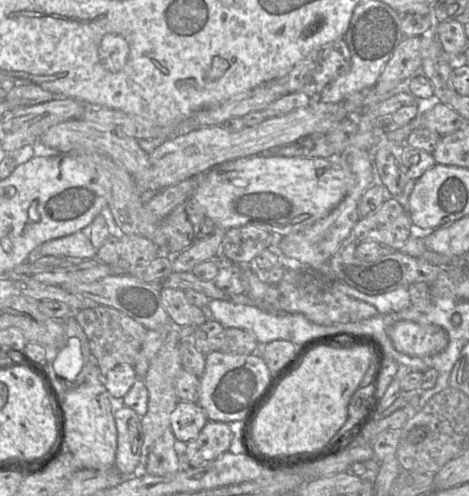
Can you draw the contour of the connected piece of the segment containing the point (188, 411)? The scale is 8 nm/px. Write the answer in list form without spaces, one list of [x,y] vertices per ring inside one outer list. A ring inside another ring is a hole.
[[[179,401],[171,414],[170,421],[176,439],[189,442],[199,436],[208,417],[198,403]]]

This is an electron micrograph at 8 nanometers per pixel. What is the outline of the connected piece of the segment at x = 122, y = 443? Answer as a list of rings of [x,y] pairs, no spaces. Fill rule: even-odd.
[[[127,406],[115,412],[117,451],[115,467],[124,476],[132,476],[140,462],[144,440],[142,417]]]

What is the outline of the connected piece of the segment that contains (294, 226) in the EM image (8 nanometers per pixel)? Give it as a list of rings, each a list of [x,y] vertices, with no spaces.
[[[258,154],[224,162],[200,177],[193,196],[206,217],[228,230],[254,225],[286,236],[327,216],[356,185],[343,157],[313,158]]]

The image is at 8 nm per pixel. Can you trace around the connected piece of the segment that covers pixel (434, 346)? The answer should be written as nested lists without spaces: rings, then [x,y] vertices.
[[[403,320],[388,328],[393,347],[400,353],[427,358],[446,349],[449,336],[440,326]]]

